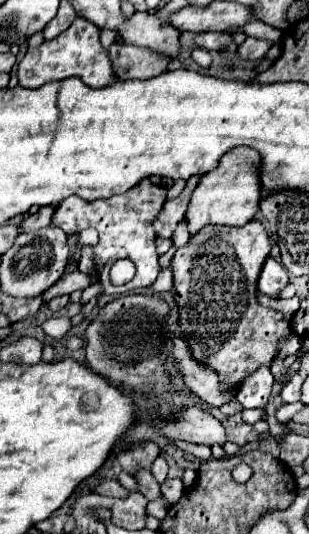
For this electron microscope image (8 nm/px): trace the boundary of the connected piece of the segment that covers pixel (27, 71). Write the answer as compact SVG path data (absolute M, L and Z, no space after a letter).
M75 18L73 24L53 40L45 40L39 48L29 48L25 58L19 62L19 84L23 88L39 88L53 80L65 80L79 76L87 86L103 88L105 84L115 82L113 68L109 64L109 54L99 42L99 28L85 18Z

